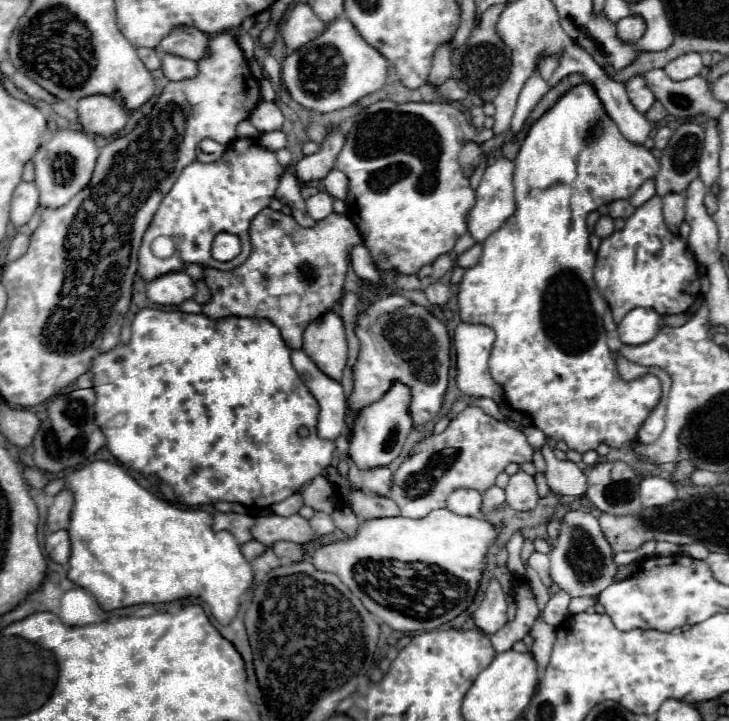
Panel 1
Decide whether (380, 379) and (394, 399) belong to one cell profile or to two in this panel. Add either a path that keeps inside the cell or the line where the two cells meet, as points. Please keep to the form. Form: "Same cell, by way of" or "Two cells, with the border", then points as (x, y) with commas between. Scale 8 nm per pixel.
Two cells, with the border (366, 407), (380, 400), (381, 396), (384, 396), (385, 392), (392, 388), (393, 384), (403, 383), (411, 391), (409, 410), (412, 421)

